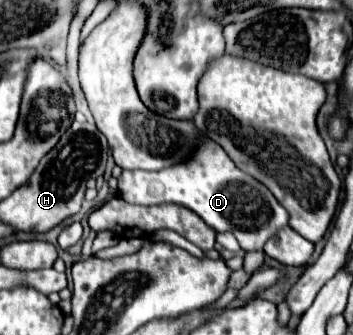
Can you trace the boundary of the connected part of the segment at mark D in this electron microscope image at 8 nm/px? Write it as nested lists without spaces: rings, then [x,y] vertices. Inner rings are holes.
[[[202,134],[206,142],[198,146],[198,150],[192,154],[190,160],[170,166],[166,170],[158,172],[146,172],[146,170],[124,170],[118,178],[118,196],[130,204],[140,204],[140,206],[152,206],[152,204],[164,204],[164,202],[174,202],[180,206],[186,206],[194,210],[208,226],[212,226],[216,232],[234,232],[236,240],[240,242],[242,250],[262,250],[264,242],[276,234],[282,226],[288,224],[288,214],[286,210],[278,204],[278,200],[272,196],[268,188],[264,188],[256,178],[250,174],[242,172],[240,168],[234,166],[230,156],[222,150],[222,146],[214,144],[206,134]]]

